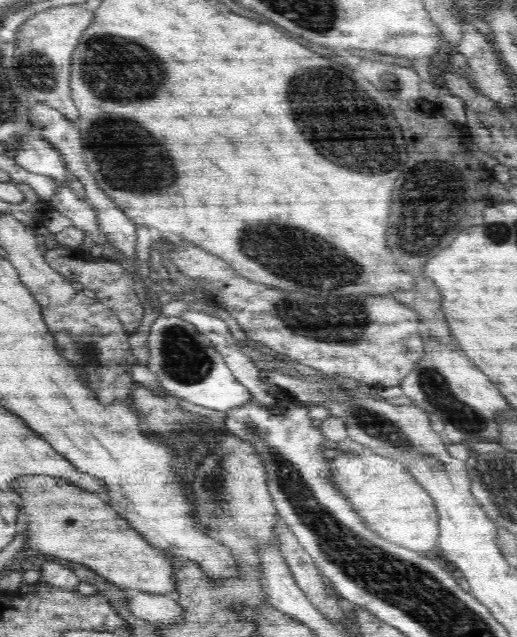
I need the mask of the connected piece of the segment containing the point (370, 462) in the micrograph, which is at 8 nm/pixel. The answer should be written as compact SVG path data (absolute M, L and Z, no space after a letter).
M364 448L361 454L344 453L337 459L327 459L333 467L332 487L339 487L347 495L353 509L367 521L367 525L377 531L383 539L413 549L430 551L439 540L439 516L435 502L415 479L411 479L407 469L395 460L377 455Z

